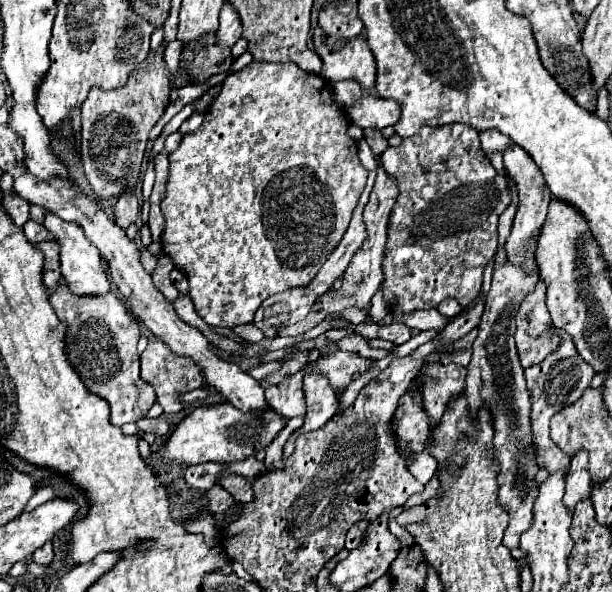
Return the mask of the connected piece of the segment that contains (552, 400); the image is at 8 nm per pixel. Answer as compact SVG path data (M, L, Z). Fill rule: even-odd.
M551 326L551 334L555 334L559 338L559 350L555 350L555 354L549 354L541 364L527 368L525 380L527 380L527 390L531 394L531 404L533 404L531 428L533 428L533 442L535 442L535 450L537 450L537 464L547 468L553 474L557 470L567 470L571 458L567 454L563 454L551 440L549 420L555 412L573 404L585 392L585 388L589 388L589 384L595 376L595 370L591 370L591 366L587 366L587 362L583 362L583 358L579 358L579 352L575 350L575 344L571 342L571 336L567 332Z

